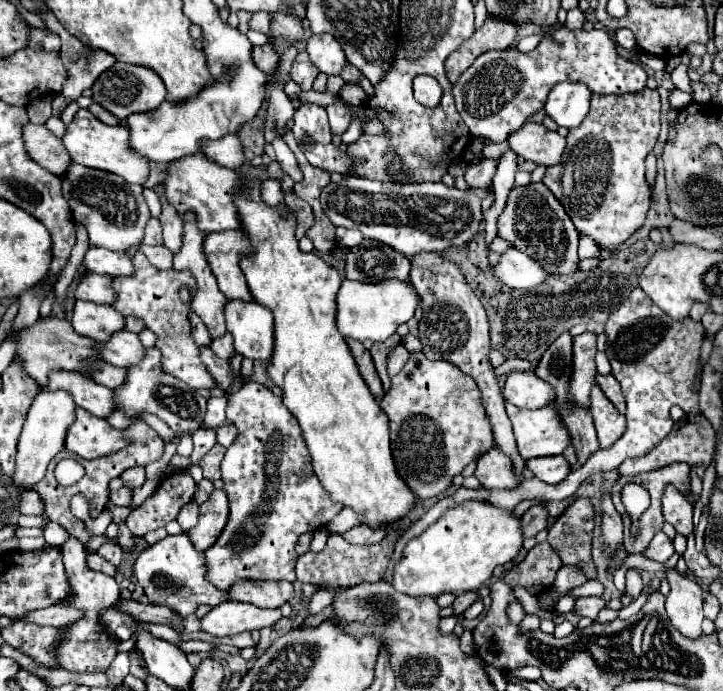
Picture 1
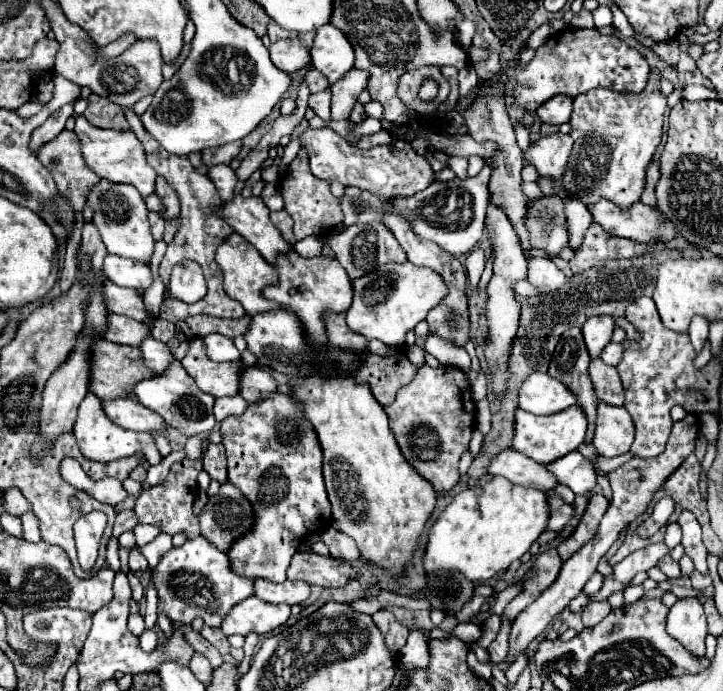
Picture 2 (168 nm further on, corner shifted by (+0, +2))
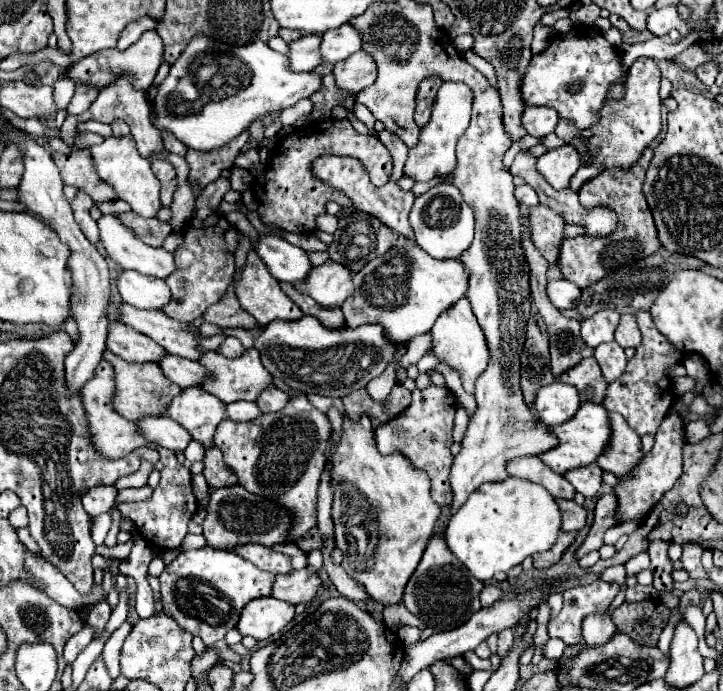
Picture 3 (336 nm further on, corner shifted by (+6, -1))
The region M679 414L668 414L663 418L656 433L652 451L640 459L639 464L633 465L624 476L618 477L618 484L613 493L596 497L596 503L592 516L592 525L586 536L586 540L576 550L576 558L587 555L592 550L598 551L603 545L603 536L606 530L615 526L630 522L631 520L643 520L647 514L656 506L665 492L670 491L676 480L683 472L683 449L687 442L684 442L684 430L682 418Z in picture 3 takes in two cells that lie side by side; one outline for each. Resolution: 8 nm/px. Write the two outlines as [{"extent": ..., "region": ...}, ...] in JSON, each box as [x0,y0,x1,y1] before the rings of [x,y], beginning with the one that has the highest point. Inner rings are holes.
[{"extent":[613,413,687,525],"region":[[[677,413],[666,415],[656,433],[652,451],[643,456],[640,463],[633,465],[624,476],[618,477],[618,484],[613,487],[613,495],[617,499],[616,525],[643,520],[682,475],[683,449],[687,442],[684,442],[683,420],[680,417]]]},{"extent":[576,493,617,558],"region":[[[613,493],[604,494],[596,497],[596,503],[592,516],[592,525],[586,536],[586,540],[576,550],[576,558],[587,555],[592,550],[598,551],[603,545],[603,536],[606,530],[616,525],[615,513],[617,507],[617,499]]]}]

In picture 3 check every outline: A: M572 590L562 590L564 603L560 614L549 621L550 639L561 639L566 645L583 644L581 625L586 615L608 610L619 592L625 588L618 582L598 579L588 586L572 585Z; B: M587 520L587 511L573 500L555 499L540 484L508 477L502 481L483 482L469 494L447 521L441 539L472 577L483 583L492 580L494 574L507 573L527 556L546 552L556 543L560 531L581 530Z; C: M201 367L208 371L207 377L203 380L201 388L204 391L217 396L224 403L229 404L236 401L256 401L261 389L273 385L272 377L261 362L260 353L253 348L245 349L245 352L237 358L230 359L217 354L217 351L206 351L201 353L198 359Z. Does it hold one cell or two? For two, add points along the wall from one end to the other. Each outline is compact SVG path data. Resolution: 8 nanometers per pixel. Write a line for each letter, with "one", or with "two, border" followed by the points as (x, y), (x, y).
A: one
B: two, border (557, 499), (556, 502), (561, 516), (561, 530)
C: one

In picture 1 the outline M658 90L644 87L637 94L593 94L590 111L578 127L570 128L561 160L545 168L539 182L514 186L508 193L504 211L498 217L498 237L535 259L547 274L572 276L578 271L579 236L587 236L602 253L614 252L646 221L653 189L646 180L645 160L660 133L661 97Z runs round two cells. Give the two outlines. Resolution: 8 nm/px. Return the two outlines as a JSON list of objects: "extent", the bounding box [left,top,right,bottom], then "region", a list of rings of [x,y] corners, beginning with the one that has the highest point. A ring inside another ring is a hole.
[{"extent":[542,87,661,253],"region":[[[644,87],[637,94],[593,94],[590,111],[578,127],[570,128],[561,160],[545,168],[542,183],[561,203],[579,236],[587,236],[602,253],[614,252],[646,221],[653,189],[646,180],[645,160],[660,133],[661,97],[658,90]]]},{"extent":[497,180,581,276],"region":[[[542,180],[512,187],[504,211],[500,213],[497,221],[497,236],[508,241],[512,247],[516,247],[531,259],[535,259],[547,274],[572,276],[581,271],[578,268],[578,262],[581,260],[577,252],[578,231],[561,203]]]}]

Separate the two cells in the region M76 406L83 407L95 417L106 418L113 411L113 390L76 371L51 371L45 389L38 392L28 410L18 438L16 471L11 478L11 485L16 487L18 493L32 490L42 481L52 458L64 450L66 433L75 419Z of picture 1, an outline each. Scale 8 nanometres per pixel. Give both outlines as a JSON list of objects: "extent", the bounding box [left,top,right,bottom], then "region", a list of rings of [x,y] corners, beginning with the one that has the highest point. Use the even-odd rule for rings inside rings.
[{"extent":[45,371,113,418],"region":[[[51,371],[45,390],[66,391],[77,407],[83,407],[95,417],[106,418],[113,411],[113,390],[76,371]]]},{"extent":[11,391,75,493],"region":[[[39,391],[30,410],[28,410],[25,422],[18,438],[16,452],[16,471],[12,474],[11,485],[16,487],[18,493],[32,490],[34,485],[42,481],[52,458],[64,450],[64,442],[67,431],[75,419],[75,408],[72,397],[66,391]]]}]

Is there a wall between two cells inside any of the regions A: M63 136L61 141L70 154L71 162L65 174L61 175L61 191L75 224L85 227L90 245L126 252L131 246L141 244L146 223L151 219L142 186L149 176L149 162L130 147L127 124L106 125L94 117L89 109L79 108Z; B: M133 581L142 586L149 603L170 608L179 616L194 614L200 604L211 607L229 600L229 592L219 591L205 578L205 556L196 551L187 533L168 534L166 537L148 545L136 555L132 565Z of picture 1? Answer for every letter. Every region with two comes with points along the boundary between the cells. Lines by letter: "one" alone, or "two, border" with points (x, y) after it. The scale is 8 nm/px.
A: two, border (71, 162), (110, 170), (115, 174), (119, 174), (128, 182), (141, 185)
B: one

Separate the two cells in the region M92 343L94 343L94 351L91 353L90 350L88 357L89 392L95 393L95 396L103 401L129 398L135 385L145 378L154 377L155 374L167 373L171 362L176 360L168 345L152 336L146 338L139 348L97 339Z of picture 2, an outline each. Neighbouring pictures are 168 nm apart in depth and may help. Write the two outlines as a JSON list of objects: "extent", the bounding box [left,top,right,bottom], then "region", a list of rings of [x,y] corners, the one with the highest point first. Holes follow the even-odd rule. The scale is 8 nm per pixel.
[{"extent":[139,337,176,374],"region":[[[148,337],[139,345],[139,349],[143,355],[145,365],[152,369],[155,374],[167,373],[170,369],[171,362],[176,360],[174,353],[170,351],[166,343],[158,340],[156,337]]]},{"extent":[88,339,155,401],"region":[[[94,339],[92,343],[94,343],[94,351],[91,353],[90,350],[88,357],[89,392],[95,393],[95,396],[98,396],[100,400],[111,401],[118,398],[129,398],[135,385],[145,378],[155,376],[155,372],[145,365],[139,348],[97,339]]]}]

